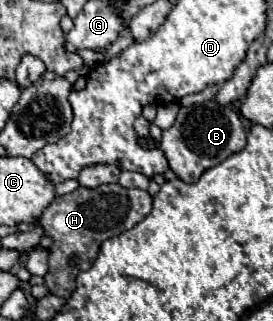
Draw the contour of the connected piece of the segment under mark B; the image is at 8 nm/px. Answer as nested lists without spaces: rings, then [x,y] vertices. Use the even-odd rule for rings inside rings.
[[[210,100],[190,108],[180,108],[174,126],[162,132],[160,146],[176,176],[186,184],[194,184],[202,172],[240,152],[246,146],[246,132],[240,116],[232,110],[232,106],[222,106],[216,100]]]

